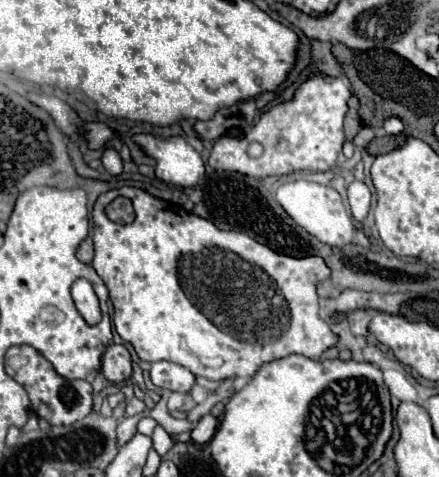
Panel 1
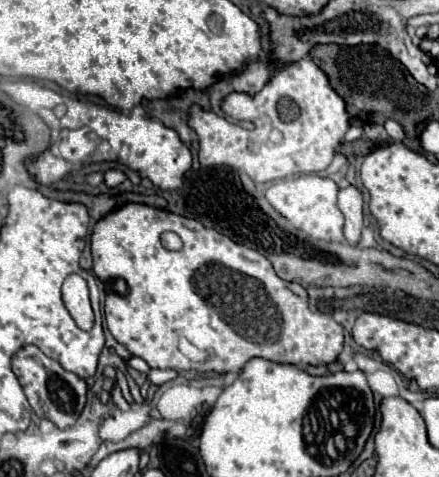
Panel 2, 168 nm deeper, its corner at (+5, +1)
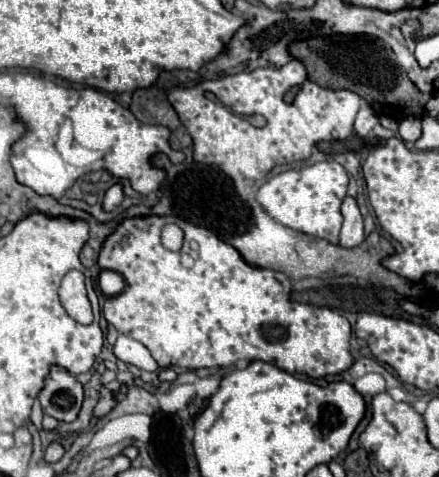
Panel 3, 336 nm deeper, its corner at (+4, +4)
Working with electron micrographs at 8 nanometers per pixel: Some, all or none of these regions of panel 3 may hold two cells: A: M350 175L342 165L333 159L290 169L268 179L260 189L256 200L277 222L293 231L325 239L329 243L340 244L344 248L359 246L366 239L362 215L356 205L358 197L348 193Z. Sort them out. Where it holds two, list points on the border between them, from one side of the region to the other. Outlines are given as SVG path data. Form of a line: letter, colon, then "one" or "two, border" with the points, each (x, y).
A: two, border (348, 193), (343, 197), (340, 204), (342, 221), (338, 235), (339, 243)

